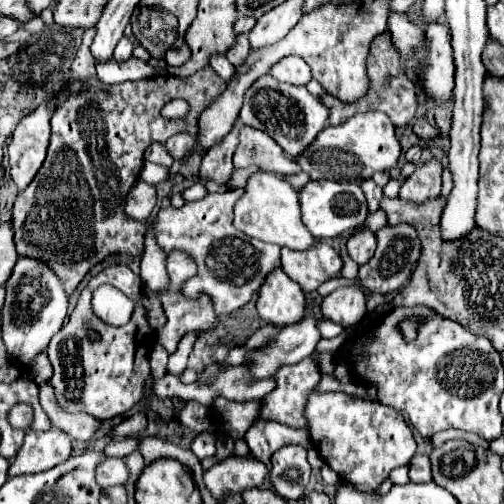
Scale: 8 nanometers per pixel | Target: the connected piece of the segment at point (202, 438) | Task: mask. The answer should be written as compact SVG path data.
M202 432L194 438L192 442L192 452L202 460L202 458L210 458L216 452L216 438L210 436L208 432Z

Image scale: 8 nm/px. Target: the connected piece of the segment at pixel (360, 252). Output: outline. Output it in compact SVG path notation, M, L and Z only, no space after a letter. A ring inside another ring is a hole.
M362 228L358 232L354 232L348 240L346 240L346 250L348 256L356 262L356 264L364 264L372 258L374 250L376 250L376 236L372 230Z

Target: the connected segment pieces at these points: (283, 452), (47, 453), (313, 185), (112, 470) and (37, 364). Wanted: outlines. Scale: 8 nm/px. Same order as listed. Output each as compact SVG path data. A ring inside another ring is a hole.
M284 446L272 456L270 482L282 498L302 498L310 480L310 464L304 446Z
M50 428L46 432L26 432L24 444L8 468L8 476L34 474L54 468L70 458L72 444L68 434Z
M310 180L300 192L300 210L302 210L302 222L314 234L314 238L334 238L342 232L362 226L368 216L366 198L362 194L362 188L354 182L332 182L332 180Z
M104 458L98 464L98 474L96 474L96 482L106 488L112 484L124 484L128 478L128 468L124 466L124 462L120 458Z
M38 354L30 364L30 376L40 386L42 382L46 382L50 378L50 374L52 374L52 366L48 362L48 356L46 354Z

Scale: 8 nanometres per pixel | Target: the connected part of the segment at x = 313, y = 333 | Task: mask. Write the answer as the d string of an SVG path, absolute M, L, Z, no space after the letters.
M306 316L294 326L286 326L280 334L268 342L268 346L254 352L254 364L248 368L254 378L270 378L274 370L286 364L296 364L306 356L312 356L320 342L318 318Z

